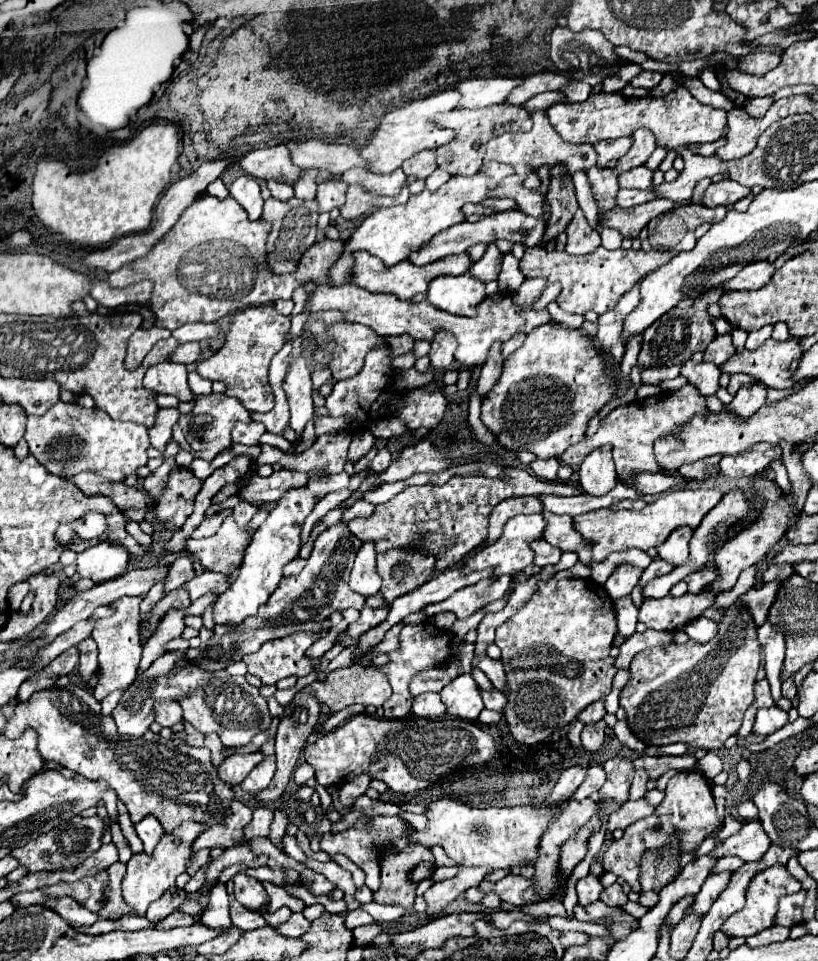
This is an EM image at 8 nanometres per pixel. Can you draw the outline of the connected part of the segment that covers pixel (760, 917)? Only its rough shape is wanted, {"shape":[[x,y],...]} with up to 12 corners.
{"shape":[[786,867],[756,875],[744,909],[722,925],[732,937],[772,925],[782,895],[802,883]]}

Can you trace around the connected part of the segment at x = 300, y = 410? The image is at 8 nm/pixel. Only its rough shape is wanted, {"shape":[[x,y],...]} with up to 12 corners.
{"shape":[[294,341],[294,363],[282,387],[290,403],[290,427],[300,437],[314,415],[312,381]]}

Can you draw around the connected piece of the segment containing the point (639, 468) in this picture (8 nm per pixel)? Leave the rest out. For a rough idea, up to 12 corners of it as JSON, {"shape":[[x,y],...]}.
{"shape":[[692,385],[612,409],[564,451],[578,467],[612,445],[616,473],[660,473],[654,441],[710,415]]}

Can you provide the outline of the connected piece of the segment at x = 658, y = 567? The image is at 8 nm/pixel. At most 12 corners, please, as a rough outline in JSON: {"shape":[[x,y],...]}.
{"shape":[[656,559],[644,569],[638,585],[672,571],[672,565]]}

